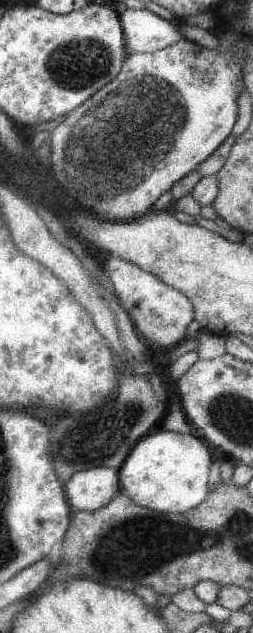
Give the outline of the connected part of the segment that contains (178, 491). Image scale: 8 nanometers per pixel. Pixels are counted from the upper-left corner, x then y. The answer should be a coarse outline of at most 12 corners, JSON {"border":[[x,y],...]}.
{"border":[[194,435],[142,436],[122,492],[160,513],[206,499],[213,457]]}

